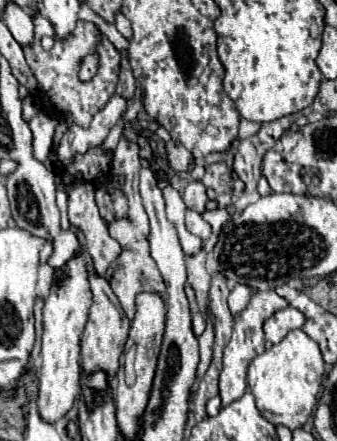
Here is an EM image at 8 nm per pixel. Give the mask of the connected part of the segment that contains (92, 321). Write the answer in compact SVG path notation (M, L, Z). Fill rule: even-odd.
M94 270L88 272L88 282L92 290L92 306L88 310L88 322L82 334L82 372L94 372L98 368L106 370L108 380L112 380L114 372L118 370L118 358L122 354L122 348L126 344L126 332L130 330L130 320L126 318L122 306L118 304L118 298L114 296L110 284L106 278L94 274Z

